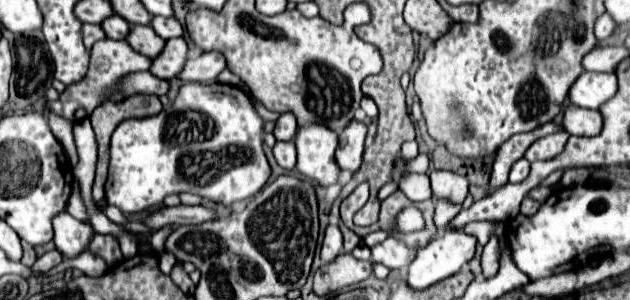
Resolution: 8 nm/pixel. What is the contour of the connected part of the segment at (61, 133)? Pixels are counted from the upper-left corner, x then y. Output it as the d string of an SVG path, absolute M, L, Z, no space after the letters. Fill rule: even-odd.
M53 112L47 114L47 118L49 118L51 130L55 132L55 138L63 144L65 154L69 156L69 162L75 166L77 160L79 160L79 156L77 156L77 148L75 148L75 140L73 140L73 122L67 120L67 118L63 118L63 116L59 116L59 114L55 116Z

